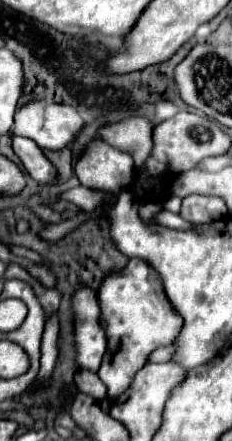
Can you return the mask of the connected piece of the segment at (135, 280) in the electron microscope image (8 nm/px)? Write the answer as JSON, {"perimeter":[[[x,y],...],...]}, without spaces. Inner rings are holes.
{"perimeter":[[[130,259],[126,269],[104,279],[98,293],[102,325],[108,335],[108,351],[103,355],[97,375],[106,385],[108,397],[116,399],[128,389],[136,372],[148,363],[154,349],[176,341],[182,329],[182,317],[168,301],[160,275],[144,259]]]}

